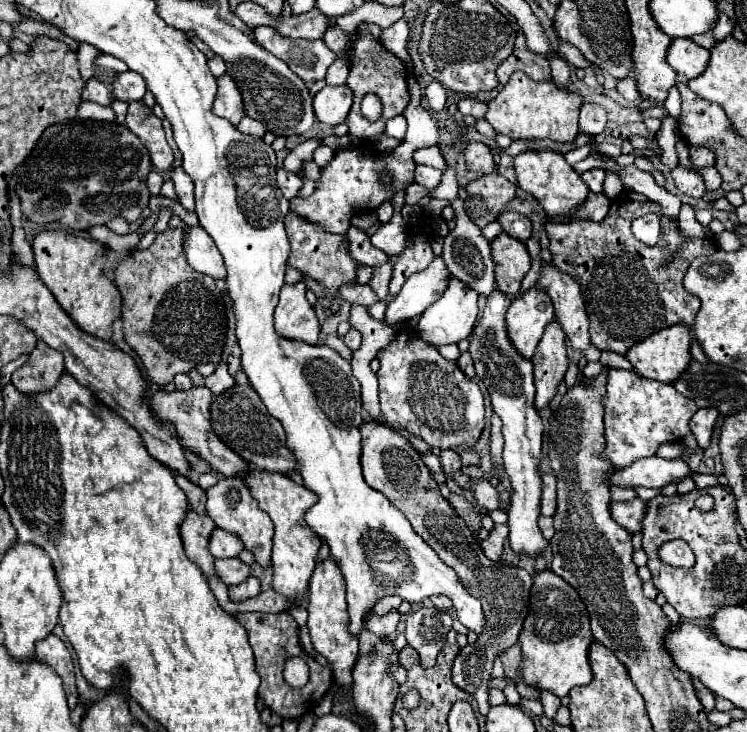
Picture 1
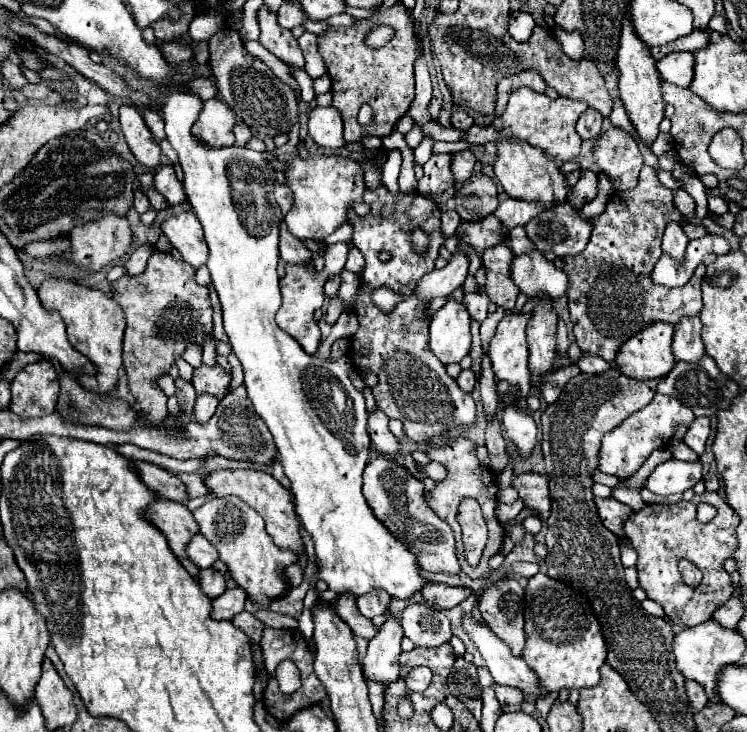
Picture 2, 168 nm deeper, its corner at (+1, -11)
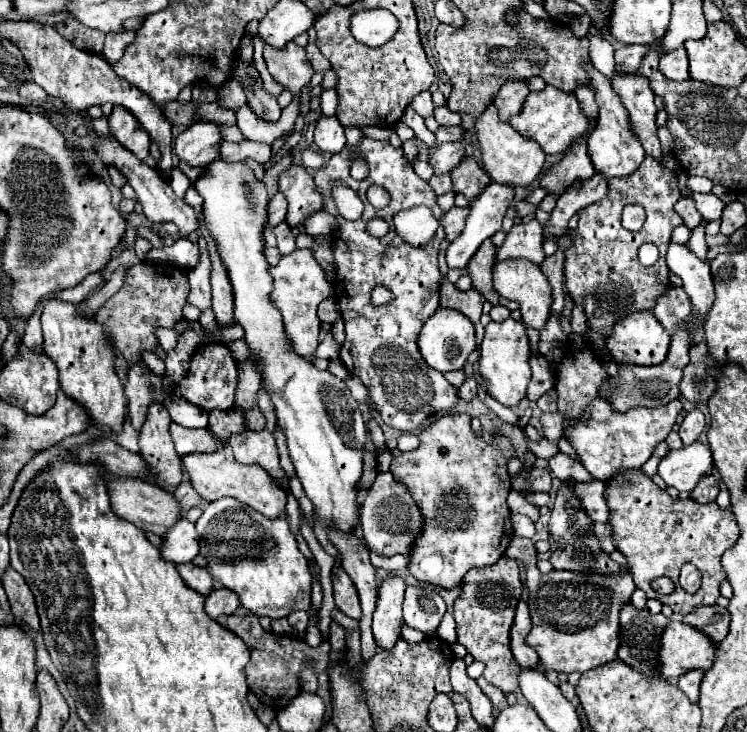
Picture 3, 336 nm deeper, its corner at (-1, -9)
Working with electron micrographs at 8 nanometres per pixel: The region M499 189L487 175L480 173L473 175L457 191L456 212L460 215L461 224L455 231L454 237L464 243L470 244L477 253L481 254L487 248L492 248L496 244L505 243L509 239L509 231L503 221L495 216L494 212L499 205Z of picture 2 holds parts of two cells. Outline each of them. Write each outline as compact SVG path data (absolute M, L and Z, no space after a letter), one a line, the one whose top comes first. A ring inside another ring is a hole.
M473 175L457 191L456 212L461 223L476 222L494 214L499 205L499 189L487 175Z
M490 214L483 217L483 220L461 223L454 237L470 244L477 253L481 254L487 248L507 242L509 231L503 221L500 221L495 214Z

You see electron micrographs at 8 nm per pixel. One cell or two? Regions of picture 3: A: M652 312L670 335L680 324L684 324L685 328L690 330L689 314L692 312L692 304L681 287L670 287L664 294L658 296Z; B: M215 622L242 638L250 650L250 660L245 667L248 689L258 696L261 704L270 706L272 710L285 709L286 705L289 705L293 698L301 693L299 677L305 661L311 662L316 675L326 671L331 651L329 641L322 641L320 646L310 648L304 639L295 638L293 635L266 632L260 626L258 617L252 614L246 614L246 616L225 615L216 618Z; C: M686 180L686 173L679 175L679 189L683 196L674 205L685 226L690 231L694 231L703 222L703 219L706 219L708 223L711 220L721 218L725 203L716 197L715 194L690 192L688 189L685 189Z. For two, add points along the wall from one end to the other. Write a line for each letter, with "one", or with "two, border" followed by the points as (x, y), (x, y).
A: one
B: one
C: two, border (683, 195), (693, 200), (695, 208), (702, 219)

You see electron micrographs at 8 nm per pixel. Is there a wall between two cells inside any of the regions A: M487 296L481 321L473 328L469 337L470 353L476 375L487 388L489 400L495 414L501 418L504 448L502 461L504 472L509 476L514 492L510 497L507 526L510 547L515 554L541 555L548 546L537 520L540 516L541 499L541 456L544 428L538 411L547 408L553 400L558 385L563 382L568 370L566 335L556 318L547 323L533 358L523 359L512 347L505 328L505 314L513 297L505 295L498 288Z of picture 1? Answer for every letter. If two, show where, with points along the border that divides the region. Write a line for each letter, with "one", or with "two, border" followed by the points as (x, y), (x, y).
A: two, border (531, 360), (535, 390), (533, 403), (538, 410)

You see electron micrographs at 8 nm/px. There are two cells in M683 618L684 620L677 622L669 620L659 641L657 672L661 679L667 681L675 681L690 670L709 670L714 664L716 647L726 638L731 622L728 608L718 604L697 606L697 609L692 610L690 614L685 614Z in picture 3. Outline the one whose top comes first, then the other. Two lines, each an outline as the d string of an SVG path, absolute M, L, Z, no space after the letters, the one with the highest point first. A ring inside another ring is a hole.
M715 605L697 606L690 614L683 616L684 624L693 626L695 630L704 634L717 647L729 632L731 615L728 608Z
M669 620L659 641L658 675L675 681L690 670L707 671L714 664L715 653L714 643L693 626Z

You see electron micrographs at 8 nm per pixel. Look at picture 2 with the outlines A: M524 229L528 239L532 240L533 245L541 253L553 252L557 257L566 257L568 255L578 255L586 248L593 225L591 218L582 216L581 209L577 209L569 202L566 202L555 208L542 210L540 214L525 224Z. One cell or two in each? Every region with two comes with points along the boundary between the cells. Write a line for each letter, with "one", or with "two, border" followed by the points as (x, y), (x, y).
A: one

